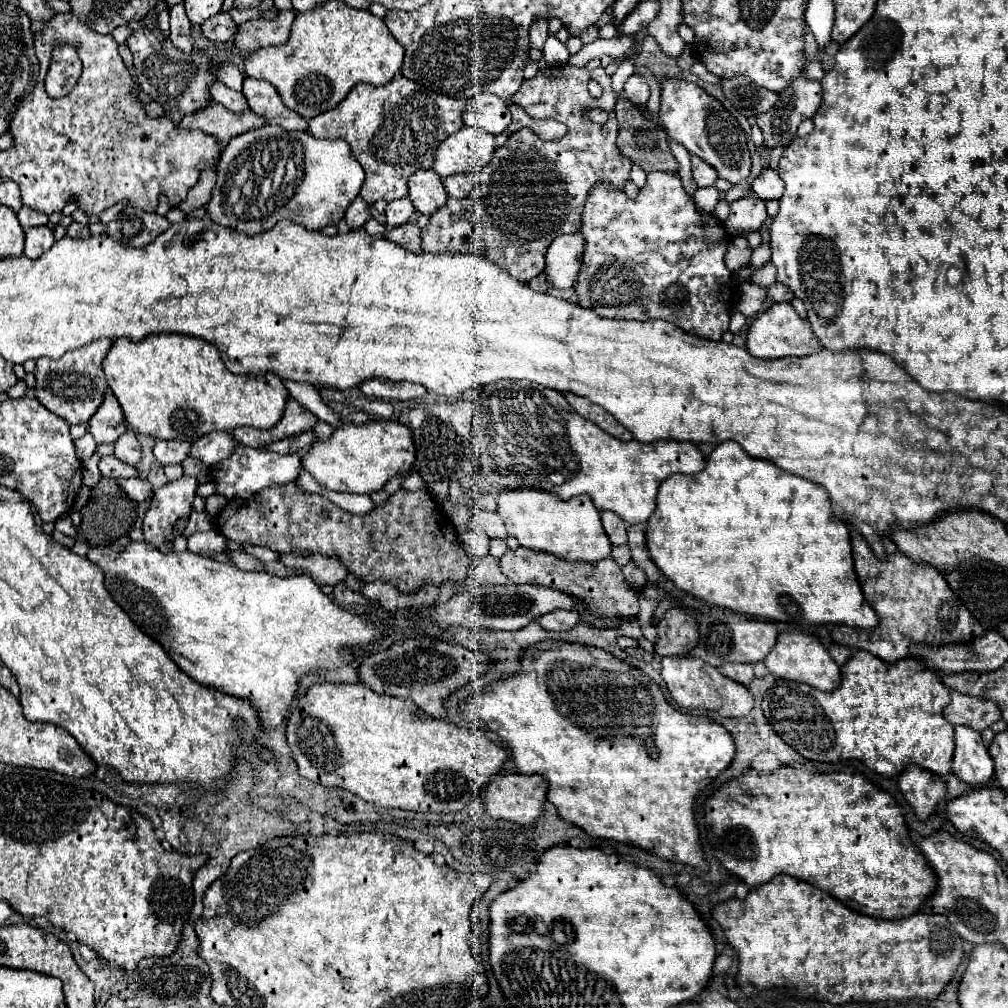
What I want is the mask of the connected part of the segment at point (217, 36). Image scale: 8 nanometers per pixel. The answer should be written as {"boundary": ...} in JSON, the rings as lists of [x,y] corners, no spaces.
{"boundary":[[[215,14],[211,16],[207,22],[201,24],[201,30],[203,34],[211,40],[211,42],[223,42],[223,44],[229,44],[233,40],[233,34],[237,30],[237,24],[229,18],[229,14]]]}

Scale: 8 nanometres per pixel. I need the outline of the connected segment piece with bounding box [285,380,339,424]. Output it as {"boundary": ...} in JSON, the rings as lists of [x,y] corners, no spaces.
{"boundary":[[[285,380],[285,386],[287,386],[291,398],[295,398],[303,408],[313,412],[319,420],[325,420],[329,424],[337,424],[339,422],[339,416],[321,400],[321,396],[319,396],[315,386],[297,384],[297,382],[291,382],[291,380]]]}

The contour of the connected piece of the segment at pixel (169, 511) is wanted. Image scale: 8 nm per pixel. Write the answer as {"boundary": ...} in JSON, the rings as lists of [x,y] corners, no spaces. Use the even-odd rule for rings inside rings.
{"boundary":[[[183,476],[175,482],[169,482],[165,484],[163,488],[159,488],[155,494],[153,494],[153,500],[151,500],[151,506],[145,514],[145,520],[143,520],[143,534],[145,534],[145,540],[155,546],[155,548],[169,548],[173,552],[185,552],[187,550],[187,538],[185,534],[179,534],[175,530],[177,522],[181,518],[187,518],[191,514],[191,504],[193,504],[193,498],[195,498],[195,488],[197,488],[197,480],[191,478],[191,476]]]}

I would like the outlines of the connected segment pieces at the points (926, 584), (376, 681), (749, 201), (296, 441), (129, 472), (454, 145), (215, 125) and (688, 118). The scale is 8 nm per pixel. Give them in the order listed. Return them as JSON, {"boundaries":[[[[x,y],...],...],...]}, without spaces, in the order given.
{"boundaries":[[[[849,524],[851,542],[853,542],[853,558],[855,572],[859,576],[863,594],[867,602],[879,616],[879,624],[863,630],[841,626],[841,630],[833,628],[831,638],[837,636],[841,644],[851,648],[861,648],[877,658],[893,664],[907,656],[909,644],[925,642],[925,644],[953,644],[953,642],[969,642],[973,636],[983,636],[983,626],[973,618],[973,614],[957,600],[945,582],[943,574],[925,562],[911,562],[907,554],[899,552],[889,538],[883,538],[883,546],[887,558],[877,558],[869,544],[863,540],[861,532]]],[[[407,638],[383,652],[365,658],[359,666],[359,678],[361,684],[371,688],[373,692],[411,700],[413,704],[417,704],[419,710],[423,710],[431,718],[447,718],[443,698],[455,692],[465,682],[469,682],[473,676],[483,674],[487,670],[487,662],[489,658],[485,654],[471,652],[459,644],[443,640],[437,640],[433,644],[421,638]]],[[[747,192],[745,198],[729,202],[731,214],[725,220],[727,234],[735,234],[737,230],[759,230],[761,224],[767,220],[765,200],[761,200],[757,194]]],[[[309,430],[309,432],[303,432],[303,434],[297,434],[297,436],[291,436],[289,438],[289,450],[287,452],[303,452],[303,450],[307,450],[313,442],[315,442],[315,432],[313,430]]],[[[103,456],[99,460],[101,476],[105,478],[131,478],[137,476],[137,470],[133,466],[127,466],[125,462],[119,462],[115,456]]],[[[463,126],[459,132],[447,136],[435,152],[433,170],[439,176],[457,172],[481,172],[495,150],[495,136],[481,128]]],[[[211,102],[211,106],[207,106],[205,110],[184,116],[178,126],[183,129],[197,127],[205,134],[215,136],[223,144],[227,144],[231,138],[235,138],[243,132],[255,130],[255,128],[261,128],[263,124],[265,124],[265,120],[251,110],[233,114],[227,108],[219,106],[217,102]]],[[[665,78],[661,82],[661,104],[657,122],[671,140],[683,144],[691,154],[703,158],[717,170],[721,178],[729,180],[731,184],[739,184],[749,176],[751,158],[743,128],[717,98],[707,94],[695,82],[687,82],[683,78]]]]}

